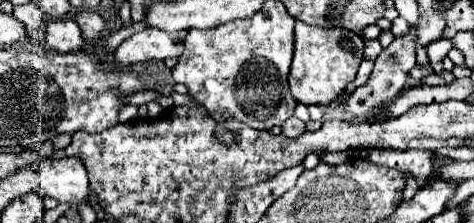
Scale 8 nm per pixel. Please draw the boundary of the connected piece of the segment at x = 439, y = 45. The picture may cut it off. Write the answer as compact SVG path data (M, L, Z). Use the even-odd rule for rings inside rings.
M450 39L437 40L427 47L430 66L436 74L443 77L446 86L451 85L455 77L451 72L447 72L443 69L442 59L447 56L452 48L453 44Z

